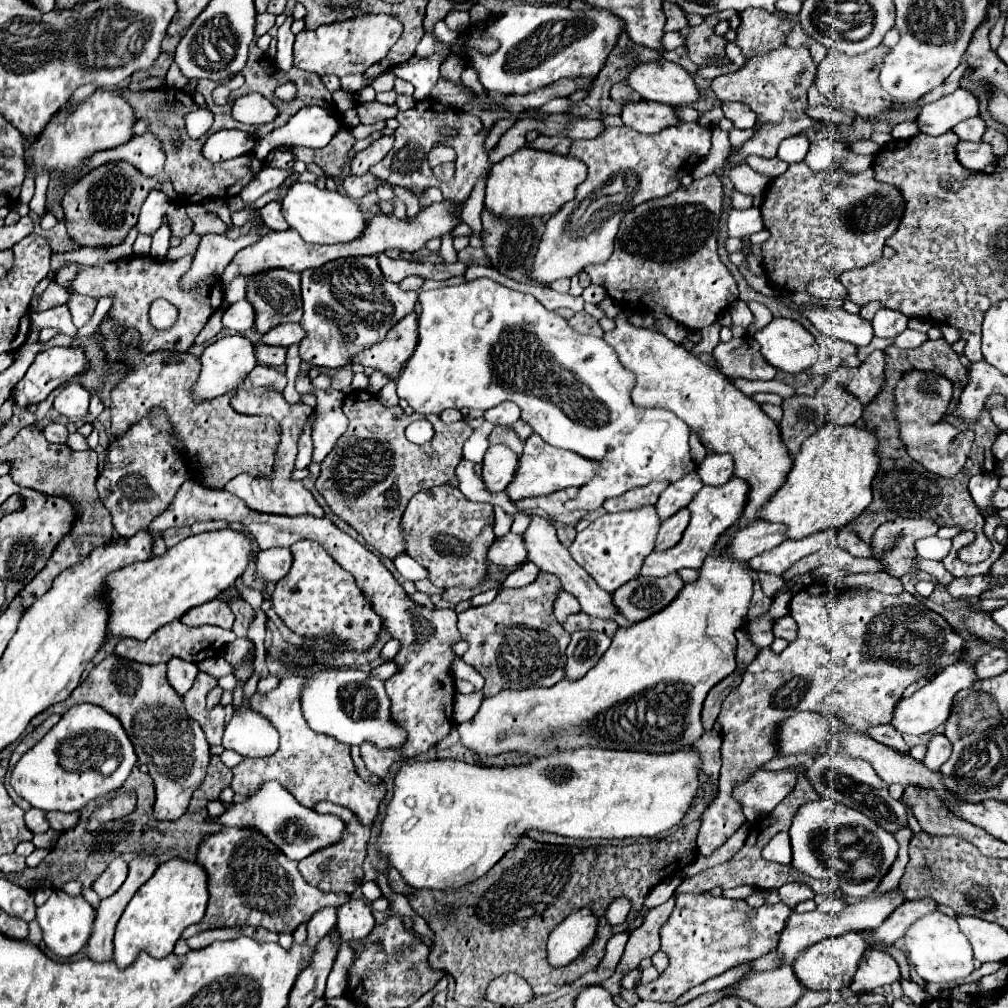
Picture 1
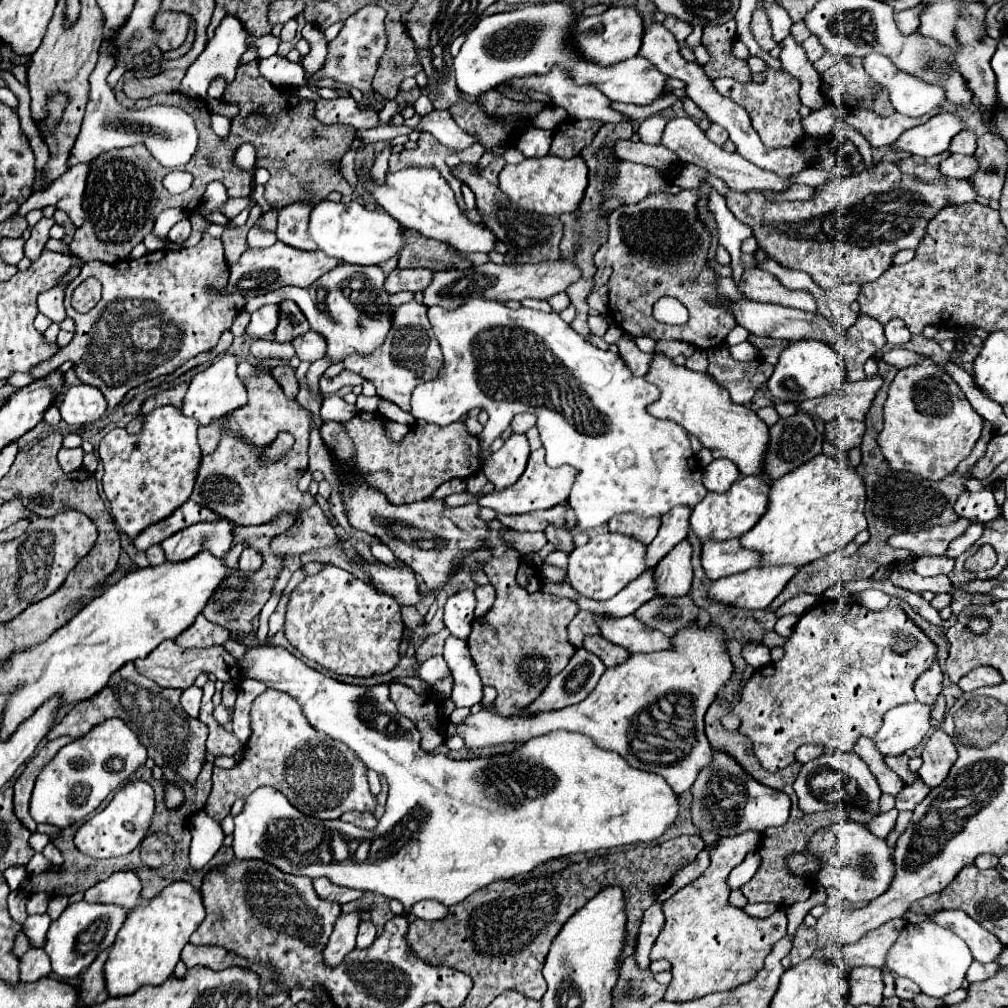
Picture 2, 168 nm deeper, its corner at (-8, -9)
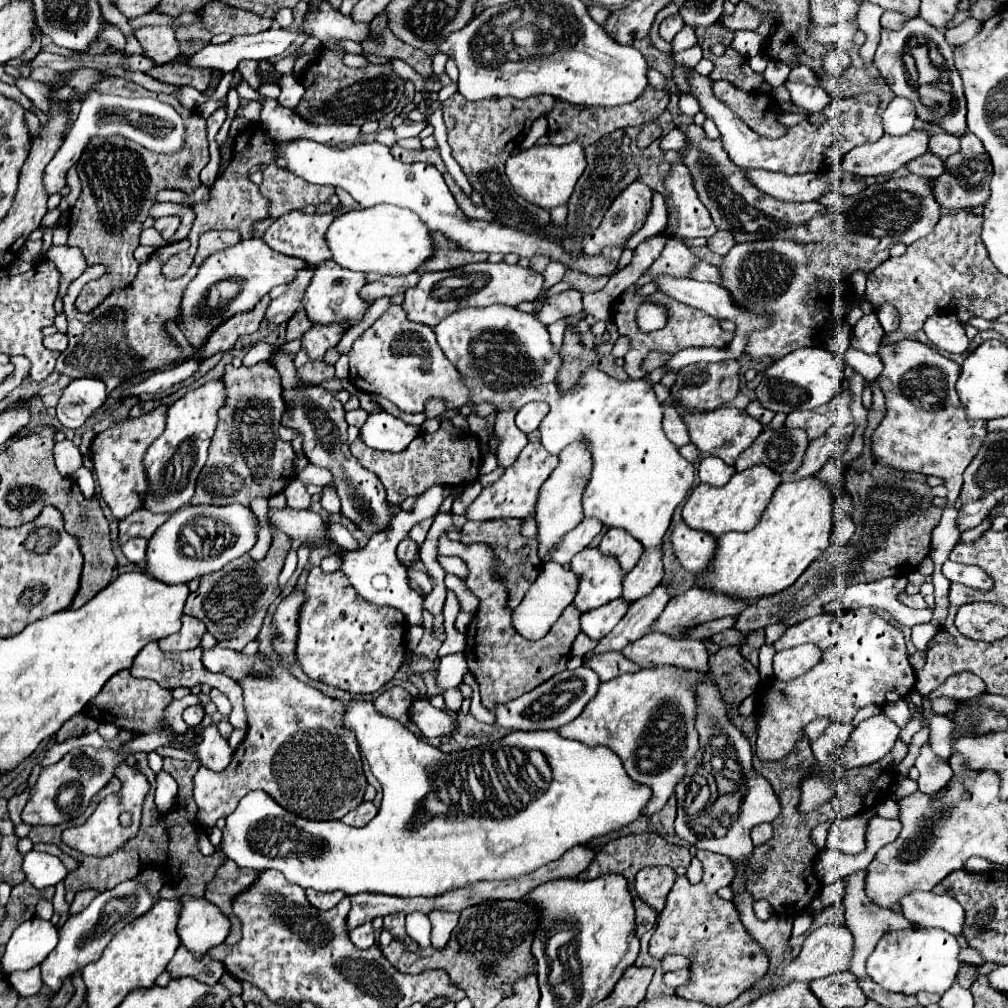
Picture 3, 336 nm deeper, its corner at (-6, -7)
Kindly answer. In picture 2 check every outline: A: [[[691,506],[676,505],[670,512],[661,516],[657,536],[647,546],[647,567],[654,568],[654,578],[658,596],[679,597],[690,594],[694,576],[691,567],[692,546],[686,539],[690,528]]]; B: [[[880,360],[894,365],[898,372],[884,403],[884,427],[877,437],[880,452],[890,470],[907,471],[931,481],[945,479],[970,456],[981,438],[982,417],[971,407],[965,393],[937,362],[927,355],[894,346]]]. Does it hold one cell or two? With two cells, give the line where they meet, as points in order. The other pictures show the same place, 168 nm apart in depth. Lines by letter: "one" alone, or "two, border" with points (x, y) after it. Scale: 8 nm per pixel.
A: two, border (685, 539), (680, 540), (654, 567)
B: two, border (929, 360), (920, 359), (914, 364), (904, 366), (898, 370)

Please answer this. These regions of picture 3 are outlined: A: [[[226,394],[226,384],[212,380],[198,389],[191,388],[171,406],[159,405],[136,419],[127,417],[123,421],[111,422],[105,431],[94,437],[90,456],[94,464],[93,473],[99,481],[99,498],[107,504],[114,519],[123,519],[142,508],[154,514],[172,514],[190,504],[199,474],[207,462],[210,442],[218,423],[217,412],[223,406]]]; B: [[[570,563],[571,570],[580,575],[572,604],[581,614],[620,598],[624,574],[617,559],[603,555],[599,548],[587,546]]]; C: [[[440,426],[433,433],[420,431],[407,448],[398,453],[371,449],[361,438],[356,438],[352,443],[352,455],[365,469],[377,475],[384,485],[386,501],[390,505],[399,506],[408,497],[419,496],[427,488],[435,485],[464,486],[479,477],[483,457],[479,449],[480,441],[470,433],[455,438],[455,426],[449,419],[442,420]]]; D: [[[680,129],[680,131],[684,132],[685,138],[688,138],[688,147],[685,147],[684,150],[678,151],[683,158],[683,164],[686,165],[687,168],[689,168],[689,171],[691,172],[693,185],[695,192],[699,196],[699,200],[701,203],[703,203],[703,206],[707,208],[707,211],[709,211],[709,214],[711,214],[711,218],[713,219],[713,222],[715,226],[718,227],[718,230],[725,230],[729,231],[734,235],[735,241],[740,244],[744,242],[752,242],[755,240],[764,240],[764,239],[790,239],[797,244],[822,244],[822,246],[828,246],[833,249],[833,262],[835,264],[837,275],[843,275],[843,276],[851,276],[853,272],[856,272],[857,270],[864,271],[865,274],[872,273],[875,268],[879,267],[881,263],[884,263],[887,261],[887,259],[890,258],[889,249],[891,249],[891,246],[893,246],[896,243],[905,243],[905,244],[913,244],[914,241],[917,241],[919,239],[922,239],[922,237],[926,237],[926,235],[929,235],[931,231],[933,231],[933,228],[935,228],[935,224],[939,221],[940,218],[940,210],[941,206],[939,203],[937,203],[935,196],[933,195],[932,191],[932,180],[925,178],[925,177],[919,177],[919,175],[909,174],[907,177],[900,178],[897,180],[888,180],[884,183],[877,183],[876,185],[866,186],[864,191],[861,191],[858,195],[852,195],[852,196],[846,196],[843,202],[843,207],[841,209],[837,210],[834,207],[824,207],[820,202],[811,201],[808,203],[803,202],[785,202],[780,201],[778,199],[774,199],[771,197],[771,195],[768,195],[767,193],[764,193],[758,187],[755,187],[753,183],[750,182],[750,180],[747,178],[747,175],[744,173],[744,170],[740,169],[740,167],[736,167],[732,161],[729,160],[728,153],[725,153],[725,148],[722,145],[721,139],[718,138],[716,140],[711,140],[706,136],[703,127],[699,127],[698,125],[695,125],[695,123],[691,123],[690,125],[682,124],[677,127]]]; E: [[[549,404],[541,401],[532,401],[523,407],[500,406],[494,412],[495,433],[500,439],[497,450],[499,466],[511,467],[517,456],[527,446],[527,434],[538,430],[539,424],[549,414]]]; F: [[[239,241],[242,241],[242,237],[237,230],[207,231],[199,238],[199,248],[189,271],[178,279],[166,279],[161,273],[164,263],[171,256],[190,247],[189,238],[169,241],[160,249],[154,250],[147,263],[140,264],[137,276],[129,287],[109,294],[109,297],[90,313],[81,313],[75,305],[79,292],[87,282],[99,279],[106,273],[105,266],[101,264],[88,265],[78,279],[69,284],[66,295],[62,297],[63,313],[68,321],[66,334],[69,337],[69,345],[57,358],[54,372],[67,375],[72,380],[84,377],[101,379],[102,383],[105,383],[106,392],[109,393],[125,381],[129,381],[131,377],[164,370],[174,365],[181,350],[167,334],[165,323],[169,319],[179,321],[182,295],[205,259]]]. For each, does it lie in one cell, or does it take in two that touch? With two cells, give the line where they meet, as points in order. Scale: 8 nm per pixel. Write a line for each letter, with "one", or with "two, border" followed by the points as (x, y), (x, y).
A: two, border (168, 406), (164, 428), (141, 459), (146, 476), (146, 489), (141, 498), (143, 507)
B: one
C: one
D: one
E: two, border (518, 410), (514, 416), (514, 424), (526, 434)
F: one

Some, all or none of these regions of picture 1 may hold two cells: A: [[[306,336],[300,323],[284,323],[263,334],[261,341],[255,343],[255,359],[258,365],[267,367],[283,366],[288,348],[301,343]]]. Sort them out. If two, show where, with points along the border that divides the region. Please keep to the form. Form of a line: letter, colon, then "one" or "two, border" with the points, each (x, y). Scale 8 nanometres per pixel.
A: two, border (261, 340), (263, 343), (281, 345), (287, 348)

